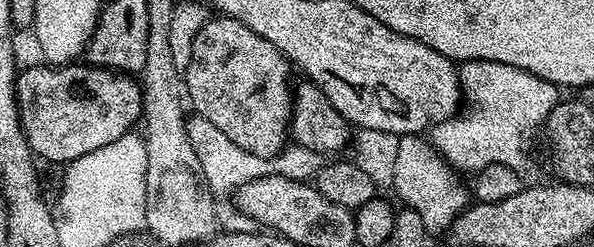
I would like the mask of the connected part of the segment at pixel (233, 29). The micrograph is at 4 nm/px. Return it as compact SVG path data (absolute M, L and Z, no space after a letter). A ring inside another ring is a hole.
M213 17L199 29L199 37L195 37L195 45L191 45L191 61L183 69L183 87L189 90L189 99L197 110L194 112L200 118L211 121L211 125L235 141L239 149L269 161L285 150L290 138L289 120L293 117L295 91L291 83L289 87L289 71L289 60L271 41L263 41L259 33L251 33L251 29L239 21Z

